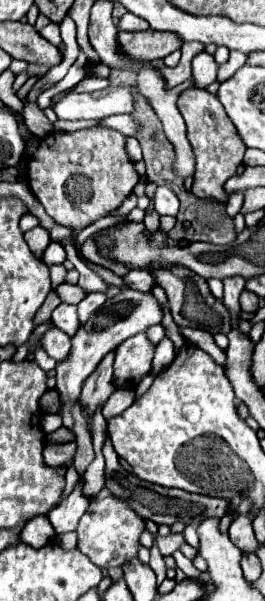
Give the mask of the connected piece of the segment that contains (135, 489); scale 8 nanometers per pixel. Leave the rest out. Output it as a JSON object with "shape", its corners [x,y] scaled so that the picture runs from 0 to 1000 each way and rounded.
{"shape":[[[400,735],[392,739],[392,762],[400,762],[400,809],[392,815],[415,822],[438,822],[438,829],[468,829],[483,835],[483,842],[498,842],[498,849],[513,849],[513,855],[528,855],[536,862],[581,865],[589,872],[657,872],[657,869],[694,869],[694,872],[747,872],[770,862],[792,859],[823,859],[838,862],[853,845],[860,845],[860,832],[845,829],[792,829],[792,825],[755,825],[755,822],[709,822],[694,815],[664,815],[664,812],[626,812],[626,809],[581,809],[566,802],[543,802],[528,795],[513,795],[513,789],[491,789],[460,779],[445,755],[430,752],[423,739]]]}

